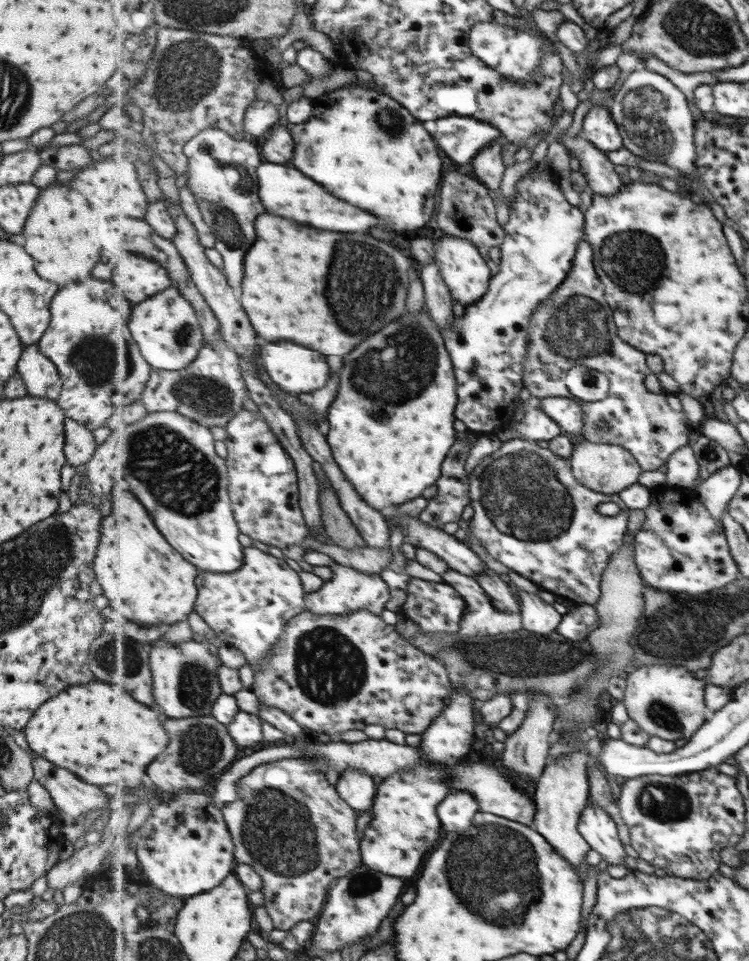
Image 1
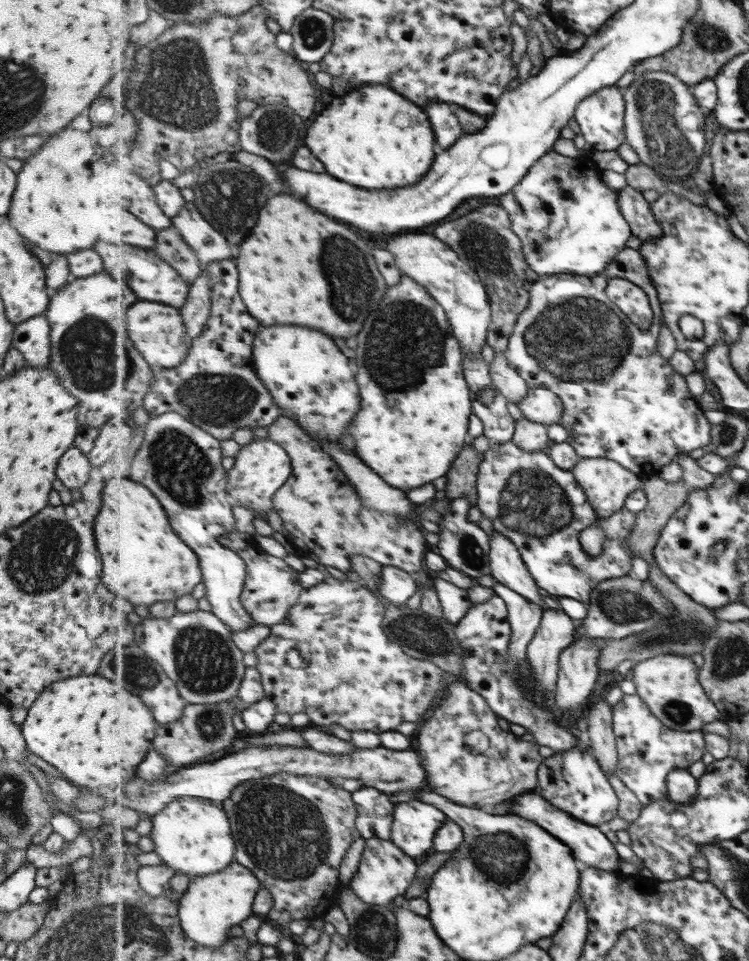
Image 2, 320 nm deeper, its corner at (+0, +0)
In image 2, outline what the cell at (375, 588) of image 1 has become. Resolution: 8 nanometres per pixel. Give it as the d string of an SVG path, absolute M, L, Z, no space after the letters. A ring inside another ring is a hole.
M384 566L382 583L378 586L380 595L394 605L405 605L405 602L415 596L418 584L415 575L395 566Z

